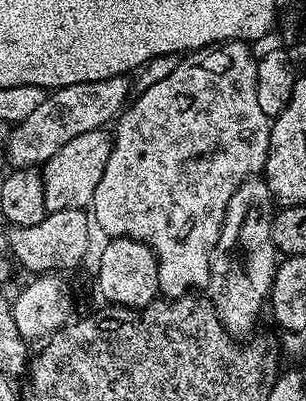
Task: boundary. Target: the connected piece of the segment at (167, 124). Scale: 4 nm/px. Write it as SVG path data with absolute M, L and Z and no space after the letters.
M220 42L217 46L205 46L202 50L185 55L181 60L175 61L178 63L175 64L174 70L168 71L159 82L152 83L138 99L135 97L113 123L114 147L108 156L108 165L104 168L104 176L100 176L100 184L96 184L96 196L92 203L92 222L97 229L99 226L106 233L107 239L131 238L152 248L158 261L158 288L163 299L183 298L185 294L201 291L201 286L202 289L209 287L210 257L222 231L228 200L232 200L236 188L240 188L240 184L244 184L244 180L261 175L265 171L272 119L264 116L260 103L256 100L258 64L256 54L250 50L253 49L245 42Z

